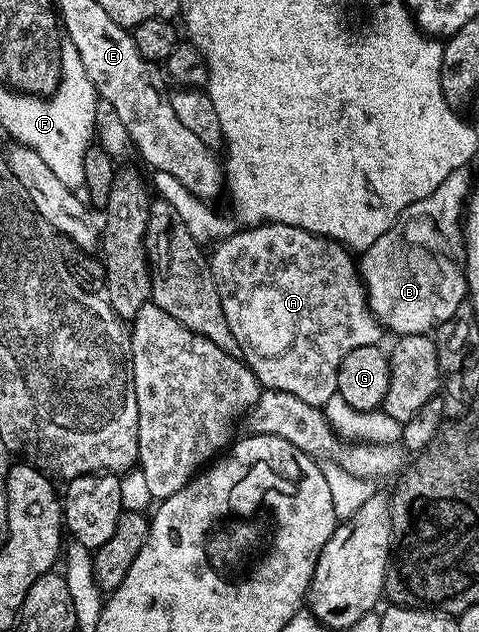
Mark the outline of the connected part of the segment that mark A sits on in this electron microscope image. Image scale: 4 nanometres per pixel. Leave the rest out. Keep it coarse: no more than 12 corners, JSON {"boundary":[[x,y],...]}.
{"boundary":[[283,223],[209,256],[268,391],[325,408],[381,344],[349,250]]}

